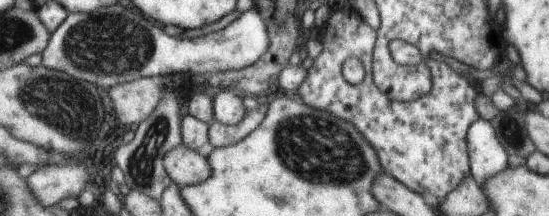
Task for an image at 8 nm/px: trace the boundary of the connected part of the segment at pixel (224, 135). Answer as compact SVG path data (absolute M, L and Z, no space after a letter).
M259 106L245 112L245 118L237 126L227 126L213 120L209 123L209 144L215 147L226 147L243 140L265 118L266 108Z

